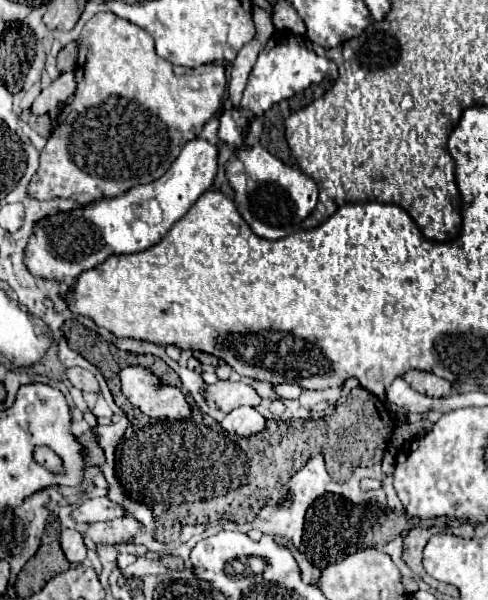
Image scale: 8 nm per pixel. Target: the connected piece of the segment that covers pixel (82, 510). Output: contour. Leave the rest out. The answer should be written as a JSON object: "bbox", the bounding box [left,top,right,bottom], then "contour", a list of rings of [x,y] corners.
{"bbox":[72,497,124,525],"contour":[[[106,497],[86,499],[72,511],[72,519],[76,523],[90,523],[90,525],[96,521],[108,521],[108,519],[116,519],[122,515],[124,515],[124,509],[114,505]]]}

